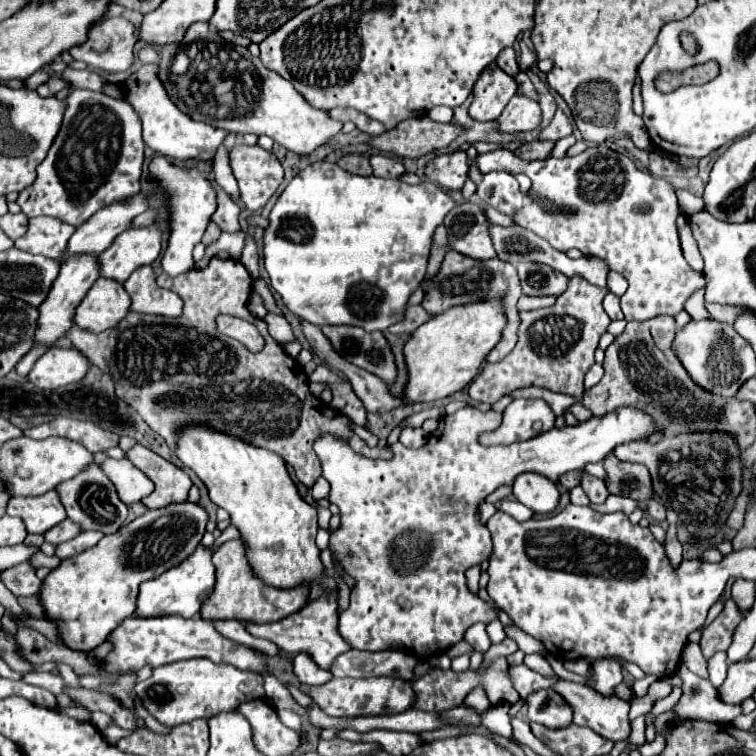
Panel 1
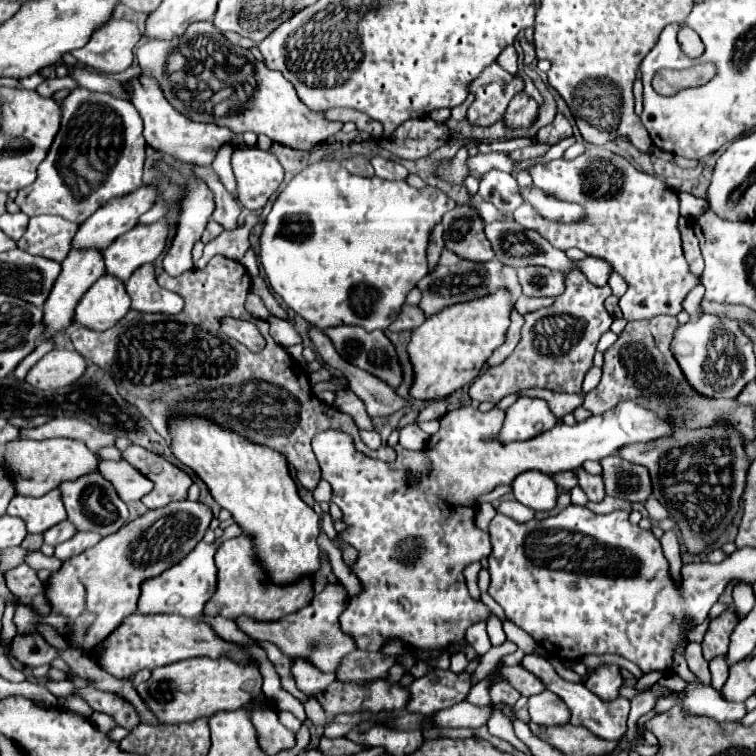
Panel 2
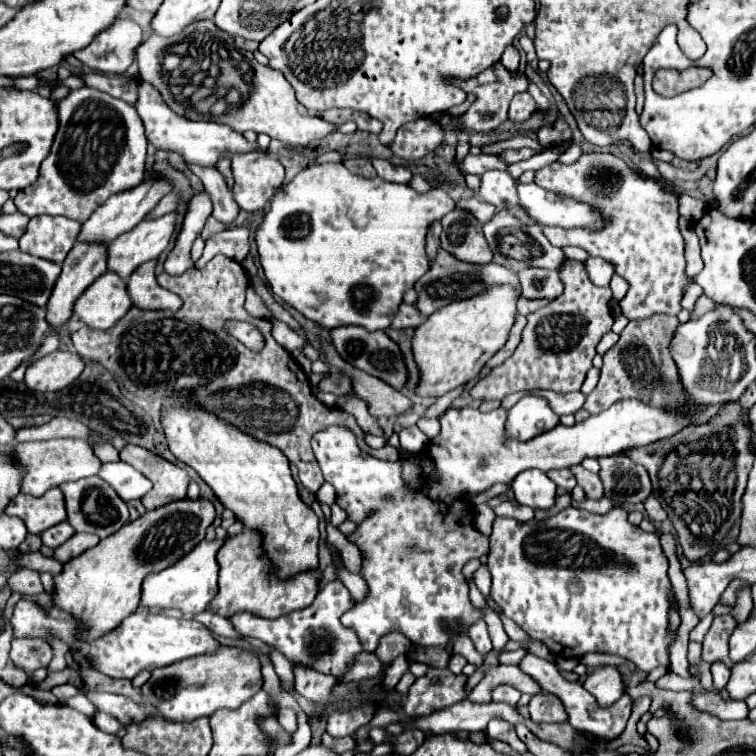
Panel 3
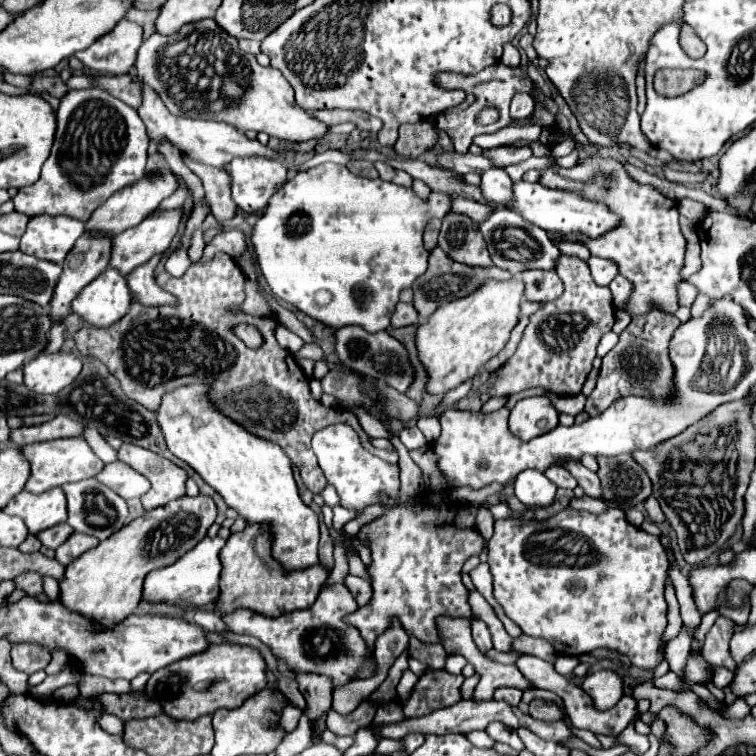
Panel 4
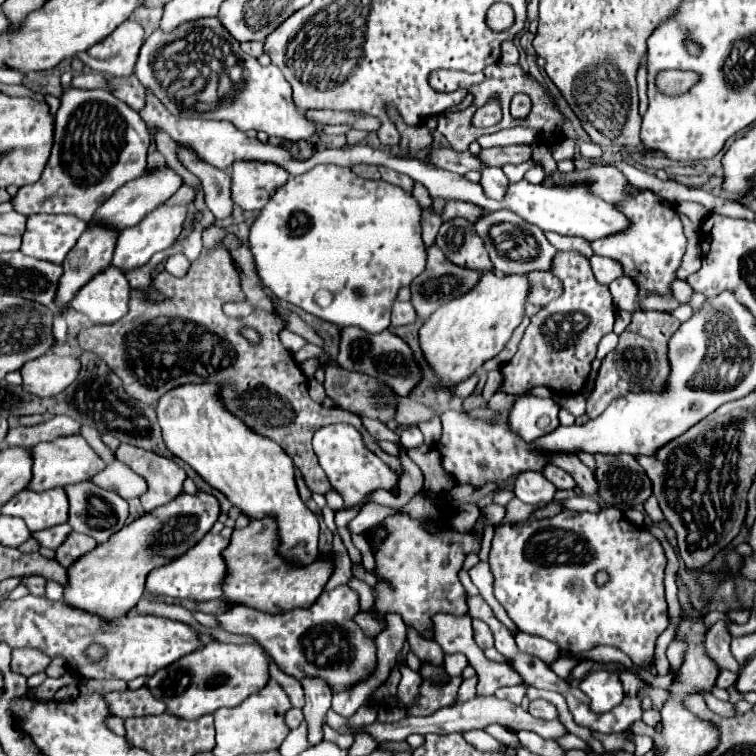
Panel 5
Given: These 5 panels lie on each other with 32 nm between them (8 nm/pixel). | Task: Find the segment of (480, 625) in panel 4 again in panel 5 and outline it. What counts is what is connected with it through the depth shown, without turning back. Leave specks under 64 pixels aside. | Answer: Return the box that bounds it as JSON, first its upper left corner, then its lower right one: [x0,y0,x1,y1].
[472,620,494,650]

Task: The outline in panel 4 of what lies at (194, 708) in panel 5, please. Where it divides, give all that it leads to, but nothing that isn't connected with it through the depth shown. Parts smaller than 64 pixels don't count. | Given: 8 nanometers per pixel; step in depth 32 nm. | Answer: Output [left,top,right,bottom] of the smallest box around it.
[144,644,266,720]

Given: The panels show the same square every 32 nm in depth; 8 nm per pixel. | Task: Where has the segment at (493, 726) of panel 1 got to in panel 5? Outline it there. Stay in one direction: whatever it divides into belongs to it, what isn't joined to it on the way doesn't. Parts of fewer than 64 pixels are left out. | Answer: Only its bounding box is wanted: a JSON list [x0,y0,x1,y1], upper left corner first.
[484,724,520,748]

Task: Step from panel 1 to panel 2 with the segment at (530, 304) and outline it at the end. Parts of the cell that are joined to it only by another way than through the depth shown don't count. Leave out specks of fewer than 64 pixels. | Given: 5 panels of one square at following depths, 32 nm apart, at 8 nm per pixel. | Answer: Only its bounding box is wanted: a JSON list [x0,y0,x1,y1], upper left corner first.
[516,296,554,314]

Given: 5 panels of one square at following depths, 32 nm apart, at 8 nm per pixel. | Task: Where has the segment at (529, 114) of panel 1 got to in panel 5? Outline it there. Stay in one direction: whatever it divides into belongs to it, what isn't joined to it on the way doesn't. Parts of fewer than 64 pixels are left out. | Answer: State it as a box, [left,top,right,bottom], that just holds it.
[510,94,532,120]

